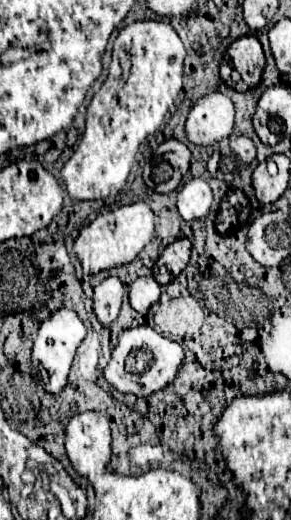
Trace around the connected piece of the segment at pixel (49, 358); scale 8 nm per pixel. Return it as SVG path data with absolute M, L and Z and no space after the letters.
M59 309L57 313L53 313L49 319L45 319L41 323L37 339L33 343L33 361L41 363L47 369L47 373L49 373L49 385L45 387L45 391L59 393L65 387L73 357L75 357L75 351L77 351L77 347L81 345L83 339L85 339L85 325L77 317L75 311Z

